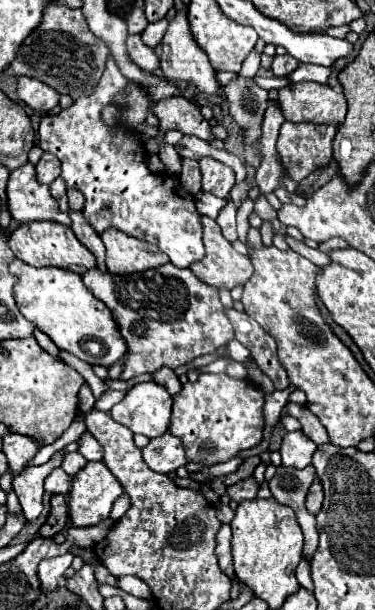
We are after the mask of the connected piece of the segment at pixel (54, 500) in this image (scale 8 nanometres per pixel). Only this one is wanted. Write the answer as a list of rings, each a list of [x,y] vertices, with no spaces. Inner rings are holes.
[[[53,495],[51,497],[51,513],[47,517],[47,523],[41,527],[39,535],[43,537],[53,537],[55,533],[63,531],[67,525],[67,503],[63,495]]]

